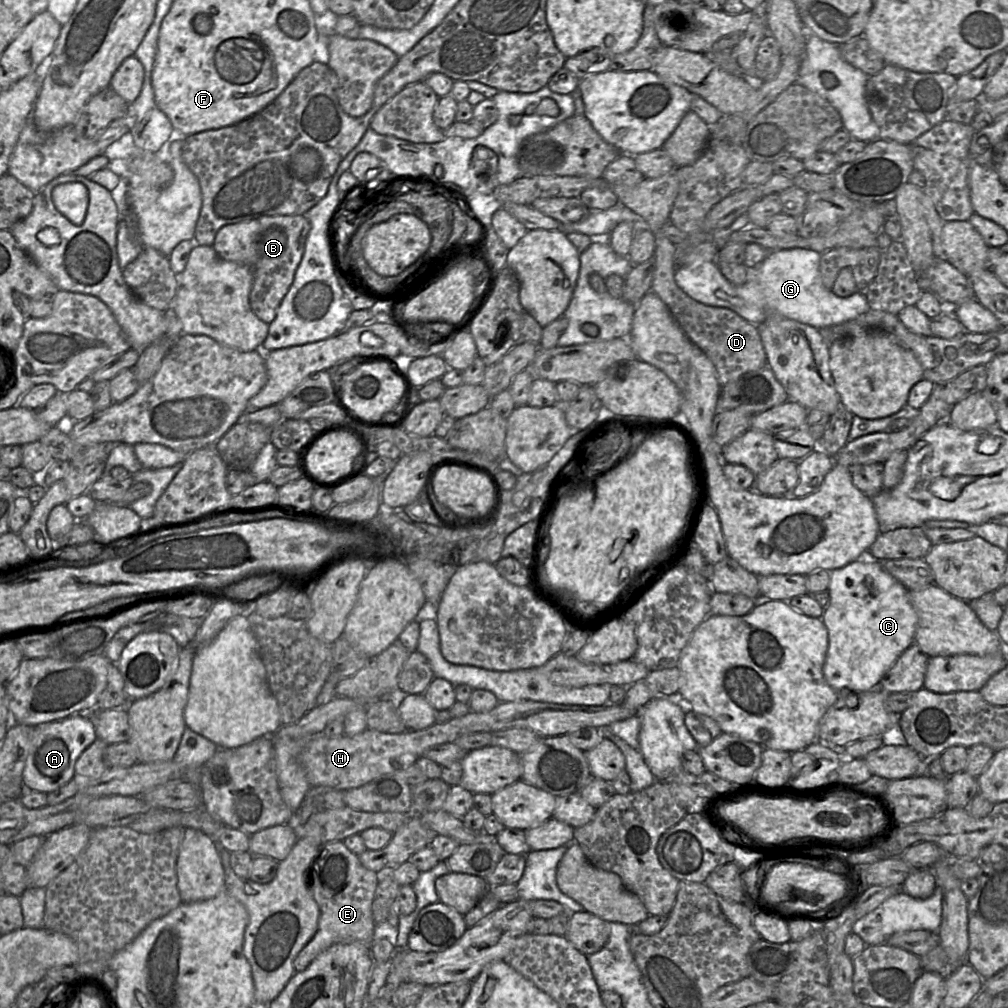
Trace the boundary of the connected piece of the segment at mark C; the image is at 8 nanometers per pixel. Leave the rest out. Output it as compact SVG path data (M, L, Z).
M857 559L830 572L830 602L822 621L828 630L828 650L823 667L826 682L835 690L871 691L878 685L897 658L914 643L918 616L909 598L909 590L888 573L880 561Z

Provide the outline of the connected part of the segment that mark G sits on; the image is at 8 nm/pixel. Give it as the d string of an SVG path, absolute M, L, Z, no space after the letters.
M805 248L776 249L770 251L761 263L746 268L746 282L734 285L722 274L715 261L694 262L677 267L676 285L692 299L709 306L723 307L737 313L758 326L772 314L823 329L856 318L869 310L862 291L847 297L838 297L822 282L819 265L821 254Z

